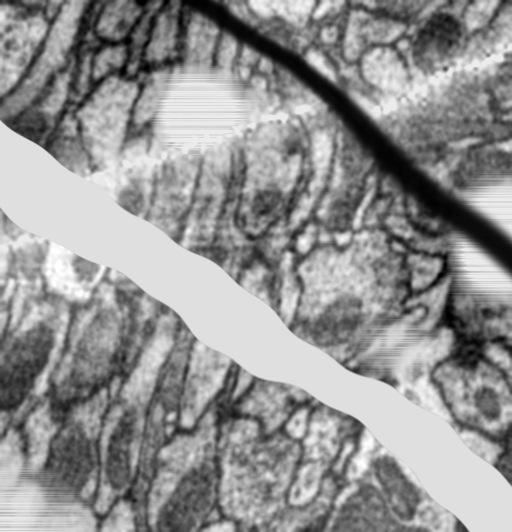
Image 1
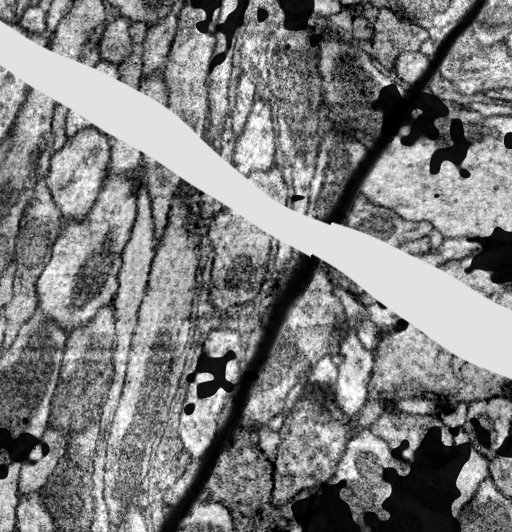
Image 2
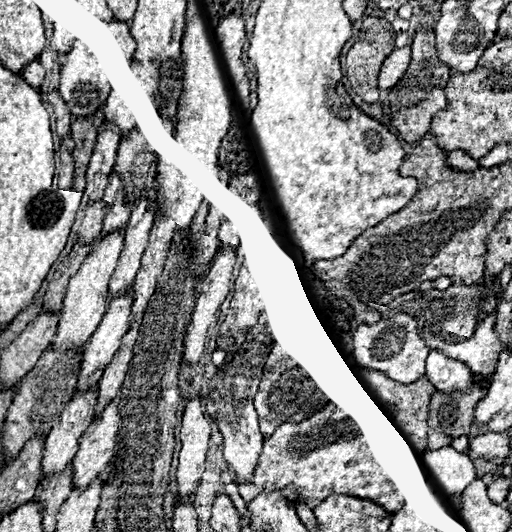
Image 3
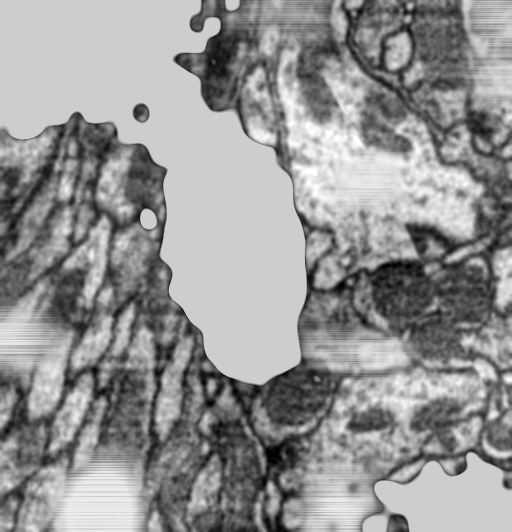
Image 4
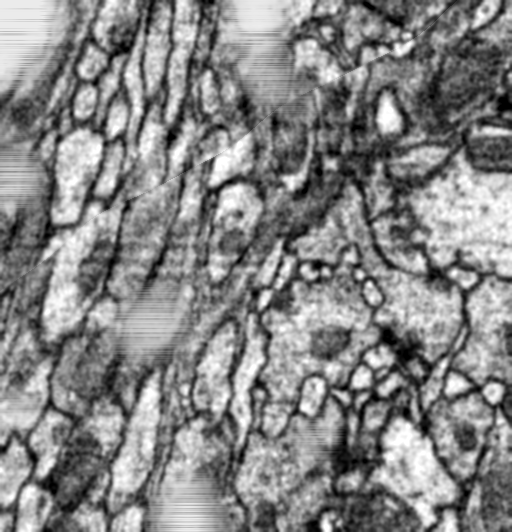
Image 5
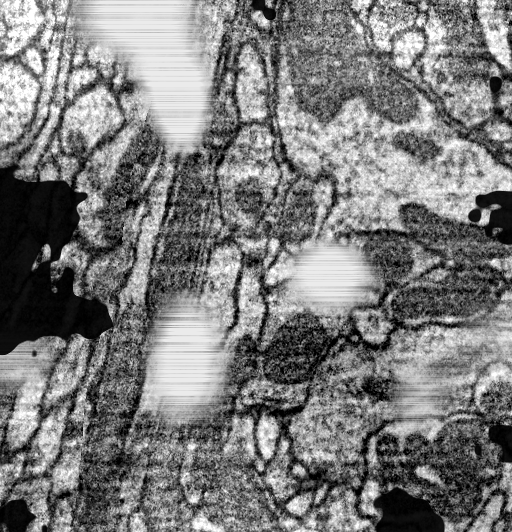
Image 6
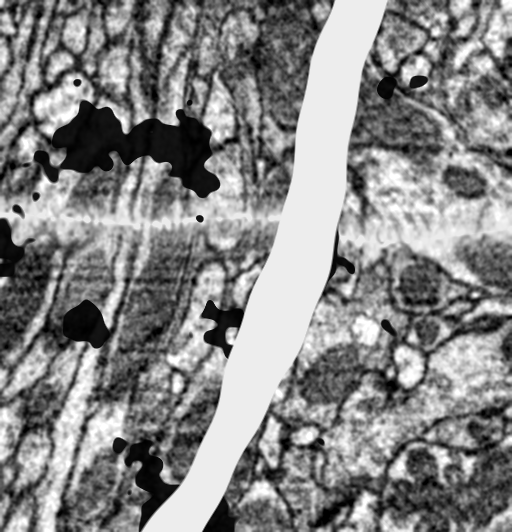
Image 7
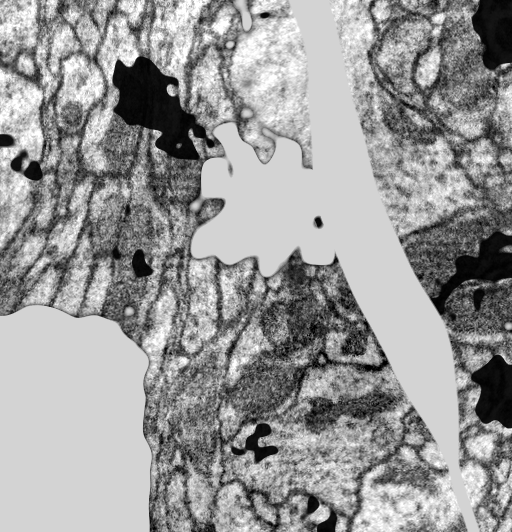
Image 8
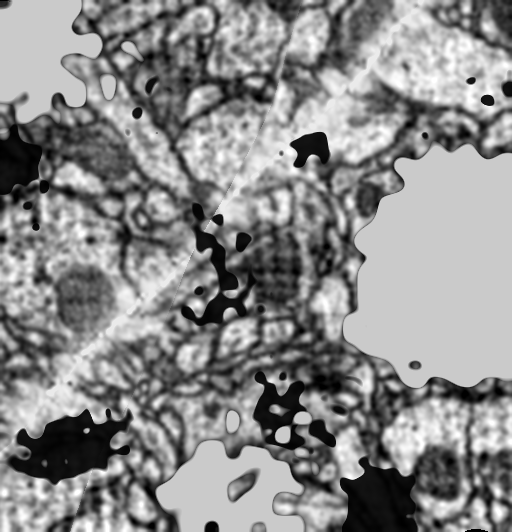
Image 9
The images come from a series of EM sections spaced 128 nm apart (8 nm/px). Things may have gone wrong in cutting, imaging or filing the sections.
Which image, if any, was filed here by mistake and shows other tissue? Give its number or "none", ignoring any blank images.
9

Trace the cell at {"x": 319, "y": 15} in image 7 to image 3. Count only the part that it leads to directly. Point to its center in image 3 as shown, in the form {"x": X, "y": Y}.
{"x": 355, "y": 5}

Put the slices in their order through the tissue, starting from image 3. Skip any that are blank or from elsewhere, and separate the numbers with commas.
3, 8, 4, 6, 7, 2, 1, 5

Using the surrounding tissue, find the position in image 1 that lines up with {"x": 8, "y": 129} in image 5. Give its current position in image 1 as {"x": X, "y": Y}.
{"x": 25, "y": 105}

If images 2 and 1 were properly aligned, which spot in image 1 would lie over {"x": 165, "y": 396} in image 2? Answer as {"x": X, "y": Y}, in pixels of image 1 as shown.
{"x": 170, "y": 353}

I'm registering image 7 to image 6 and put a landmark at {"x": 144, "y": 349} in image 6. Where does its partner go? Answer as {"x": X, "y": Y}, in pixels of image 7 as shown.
{"x": 120, "y": 356}

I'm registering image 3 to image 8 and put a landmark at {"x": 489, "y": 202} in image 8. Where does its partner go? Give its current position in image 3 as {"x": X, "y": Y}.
{"x": 448, "y": 199}

